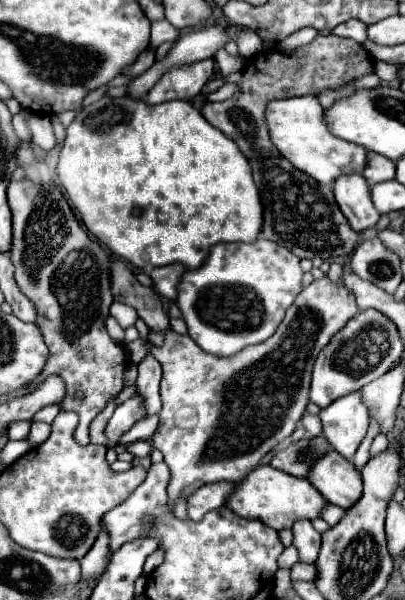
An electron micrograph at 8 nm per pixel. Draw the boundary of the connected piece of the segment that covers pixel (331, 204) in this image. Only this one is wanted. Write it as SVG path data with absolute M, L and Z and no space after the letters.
M318 34L312 44L302 46L292 54L266 50L254 56L248 62L248 70L244 70L242 80L238 82L242 92L224 102L208 102L202 108L204 118L212 126L220 128L228 138L232 138L252 166L254 182L262 192L260 198L264 206L264 224L260 236L288 248L300 260L312 260L314 256L320 256L322 260L346 256L356 248L358 232L352 230L348 220L342 216L332 188L294 168L274 148L264 120L266 104L268 100L322 92L322 88L340 88L342 84L350 84L350 80L358 80L358 76L366 76L372 72L374 58L364 50L362 44L350 38Z

